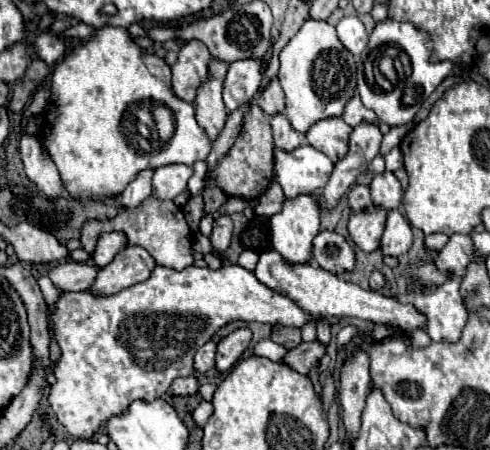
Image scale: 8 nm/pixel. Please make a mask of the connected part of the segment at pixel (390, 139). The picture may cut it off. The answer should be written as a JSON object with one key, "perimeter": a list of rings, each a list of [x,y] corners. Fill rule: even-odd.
{"perimeter":[[[409,124],[409,126],[395,126],[389,130],[389,134],[383,136],[383,142],[381,142],[381,148],[379,148],[379,154],[385,156],[393,146],[397,146],[401,142],[401,138],[407,134],[407,130],[411,130],[415,124]]]}

